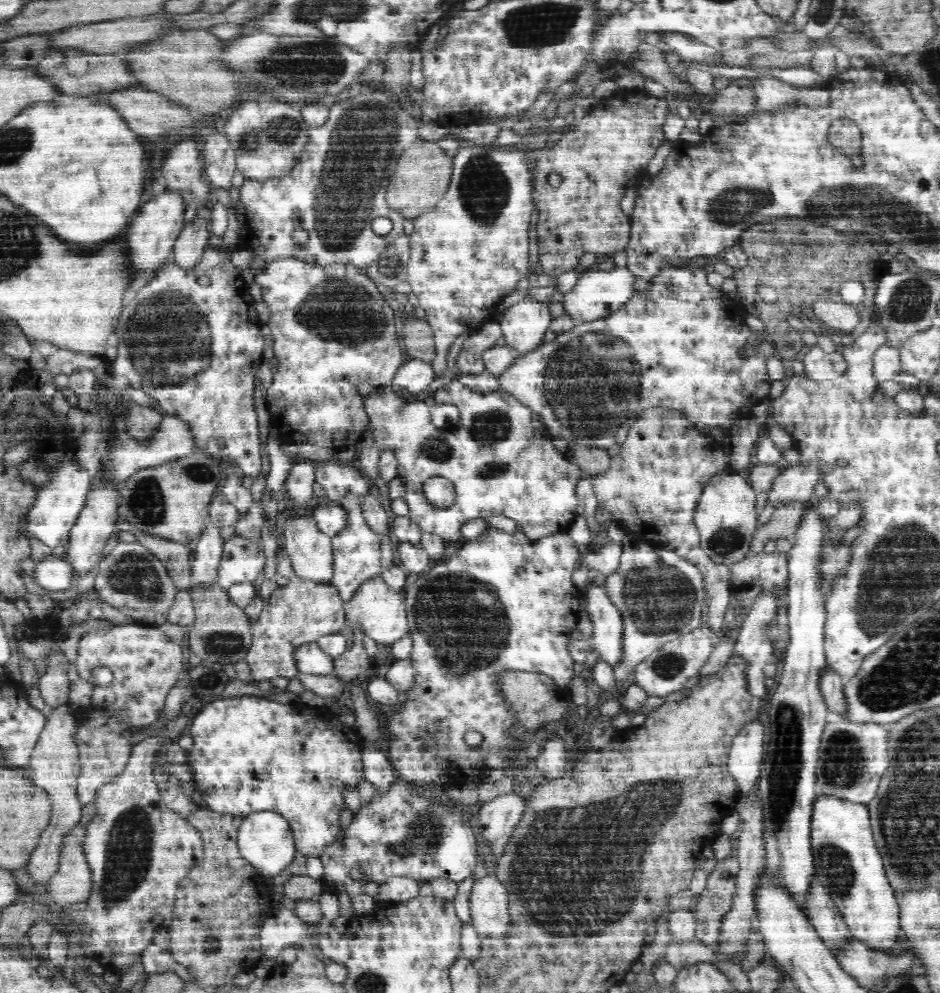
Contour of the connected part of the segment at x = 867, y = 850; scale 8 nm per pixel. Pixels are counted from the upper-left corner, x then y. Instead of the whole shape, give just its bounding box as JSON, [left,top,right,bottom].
[810,795,902,953]

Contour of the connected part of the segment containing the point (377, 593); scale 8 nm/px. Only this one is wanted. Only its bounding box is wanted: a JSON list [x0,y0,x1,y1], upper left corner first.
[346,577,409,646]

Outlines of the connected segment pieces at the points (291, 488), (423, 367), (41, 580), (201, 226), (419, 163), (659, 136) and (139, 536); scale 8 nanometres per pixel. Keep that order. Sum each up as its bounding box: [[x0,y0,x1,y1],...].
[[285,460,316,504],[391,358,438,398],[34,556,77,592],[174,216,211,270],[386,138,453,219],[525,96,666,277],[132,530,193,591]]

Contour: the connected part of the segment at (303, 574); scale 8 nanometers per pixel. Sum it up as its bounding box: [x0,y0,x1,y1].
[284,511,335,584]

